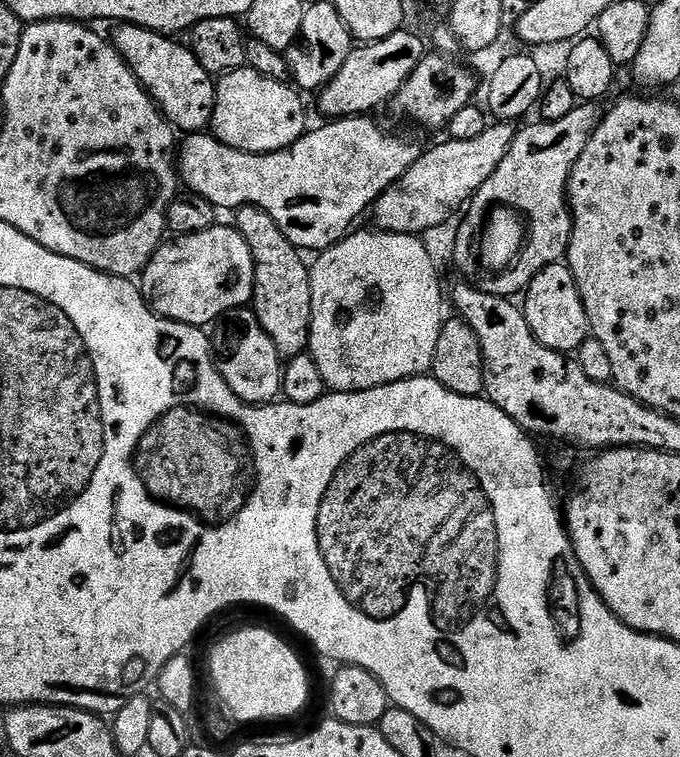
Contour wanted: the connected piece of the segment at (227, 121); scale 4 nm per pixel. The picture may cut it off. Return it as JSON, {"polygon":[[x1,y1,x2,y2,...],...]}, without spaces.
{"polygon":[[245,66,233,72,226,72,219,77,216,86,216,101,210,125,211,135,226,146,243,152,277,152,282,150,286,146,298,142,298,138,303,136,309,127,308,116,304,113,303,98,305,99,291,83,266,78,266,74,258,74,258,70,253,68]]}

